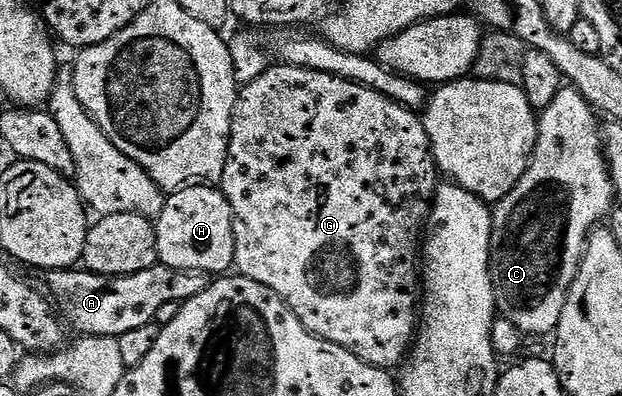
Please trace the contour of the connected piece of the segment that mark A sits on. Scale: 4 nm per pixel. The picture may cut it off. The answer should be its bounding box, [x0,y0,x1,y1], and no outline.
[48,263,209,338]

